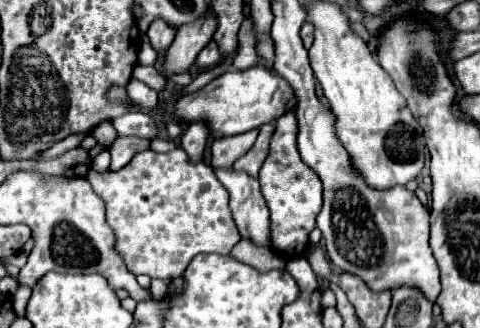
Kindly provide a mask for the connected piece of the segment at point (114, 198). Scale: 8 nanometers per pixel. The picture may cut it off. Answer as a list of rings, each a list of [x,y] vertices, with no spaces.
[[[183,148],[173,152],[158,153],[143,150],[131,158],[131,162],[117,172],[89,172],[89,184],[107,204],[107,220],[117,236],[117,250],[121,252],[127,268],[133,274],[147,274],[151,278],[179,278],[187,264],[201,252],[229,254],[231,248],[241,240],[233,216],[229,210],[229,194],[217,180],[211,166],[205,162],[191,162]]]

